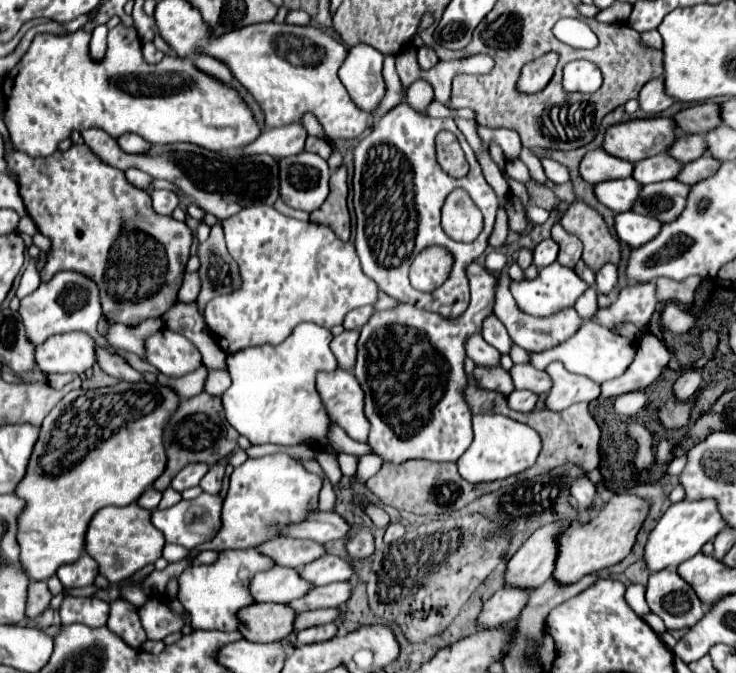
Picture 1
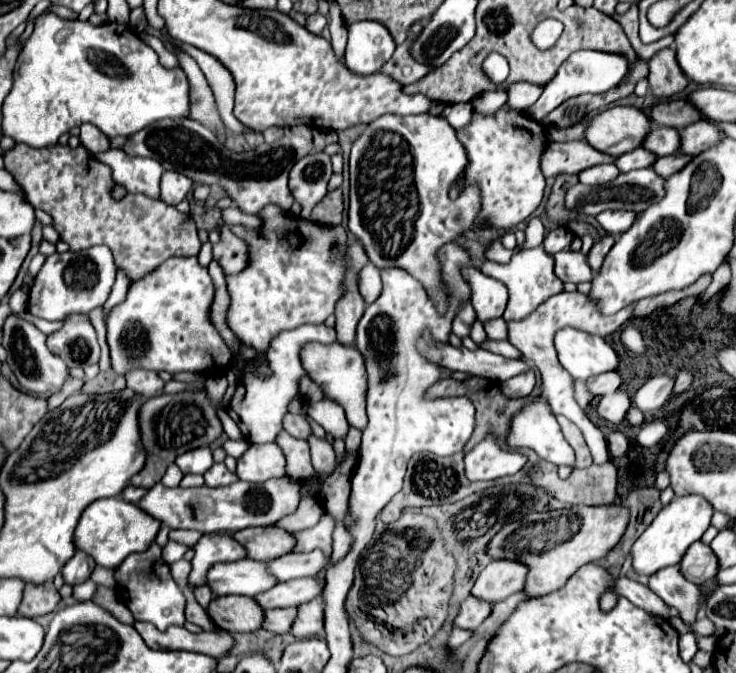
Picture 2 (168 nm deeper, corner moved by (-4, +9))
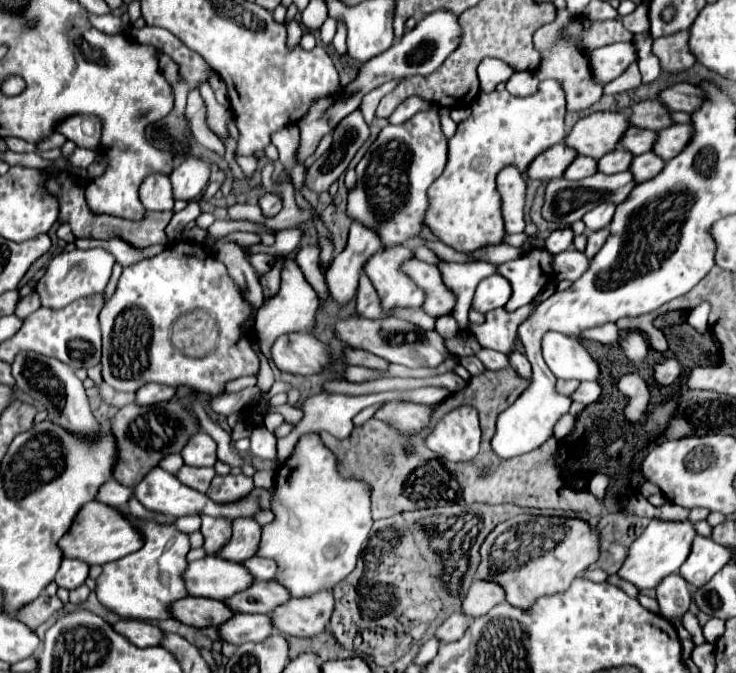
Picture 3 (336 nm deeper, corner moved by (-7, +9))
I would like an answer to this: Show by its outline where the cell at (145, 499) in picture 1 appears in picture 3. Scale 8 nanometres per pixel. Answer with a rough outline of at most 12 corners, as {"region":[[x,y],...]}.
{"region":[[115,480],[99,488],[95,500],[113,508],[125,508],[133,490]]}

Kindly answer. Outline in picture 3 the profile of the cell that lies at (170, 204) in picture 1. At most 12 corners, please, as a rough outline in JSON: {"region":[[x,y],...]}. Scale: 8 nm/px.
{"region":[[187,156],[169,176],[187,202],[205,190],[209,162]]}

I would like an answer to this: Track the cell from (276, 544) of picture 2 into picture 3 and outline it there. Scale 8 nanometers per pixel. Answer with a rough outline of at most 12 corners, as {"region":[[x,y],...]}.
{"region":[[233,520],[231,540],[217,556],[243,562],[255,556],[261,526]]}

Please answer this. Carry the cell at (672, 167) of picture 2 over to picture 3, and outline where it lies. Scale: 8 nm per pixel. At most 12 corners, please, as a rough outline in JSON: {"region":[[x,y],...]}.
{"region":[[647,152],[631,160],[635,182],[645,182],[663,170],[665,162]]}

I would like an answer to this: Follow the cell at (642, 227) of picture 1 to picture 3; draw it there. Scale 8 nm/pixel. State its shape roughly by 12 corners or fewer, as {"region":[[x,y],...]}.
{"region":[[613,204],[583,216],[589,232],[601,230],[613,220]]}

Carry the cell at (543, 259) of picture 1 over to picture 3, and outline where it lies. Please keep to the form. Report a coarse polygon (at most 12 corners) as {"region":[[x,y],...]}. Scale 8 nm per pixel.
{"region":[[571,228],[553,230],[545,240],[551,254],[559,254],[573,244]]}

